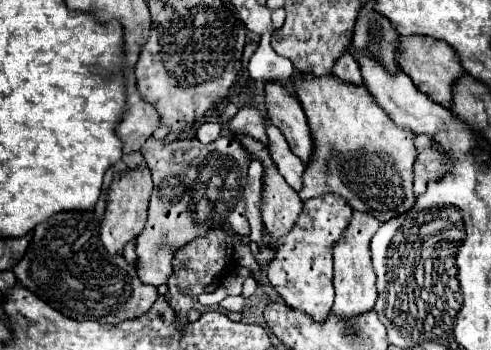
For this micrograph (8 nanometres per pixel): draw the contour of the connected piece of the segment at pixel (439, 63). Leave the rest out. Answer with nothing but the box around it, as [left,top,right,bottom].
[399,37,465,107]

